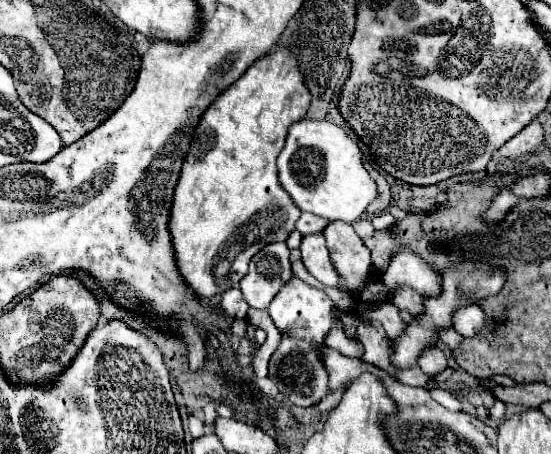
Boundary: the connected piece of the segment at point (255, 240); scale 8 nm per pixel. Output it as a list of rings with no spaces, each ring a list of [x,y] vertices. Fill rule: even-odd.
[[[286,44],[276,46],[274,52],[256,60],[244,76],[216,98],[200,120],[188,158],[182,166],[170,218],[180,274],[198,296],[218,296],[232,288],[248,272],[254,254],[272,242],[286,242],[290,232],[296,230],[296,220],[302,212],[278,180],[276,158],[284,148],[288,128],[306,116],[310,102],[312,94],[300,72],[296,48]]]

